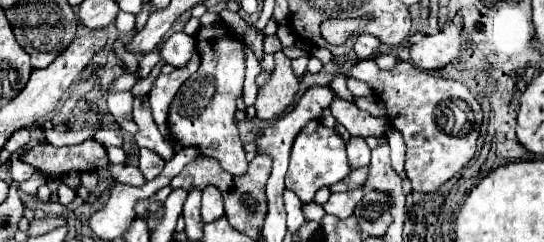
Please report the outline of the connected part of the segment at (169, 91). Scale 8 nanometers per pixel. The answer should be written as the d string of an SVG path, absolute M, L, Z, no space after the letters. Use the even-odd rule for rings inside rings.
M195 49L191 60L182 69L175 69L171 74L161 73L151 88L151 92L149 92L149 106L151 106L153 120L159 126L163 138L167 138L167 142L171 142L173 148L177 144L171 140L171 132L169 132L169 120L167 120L169 118L169 106L171 106L177 90L195 70L198 70L199 65L199 53Z

